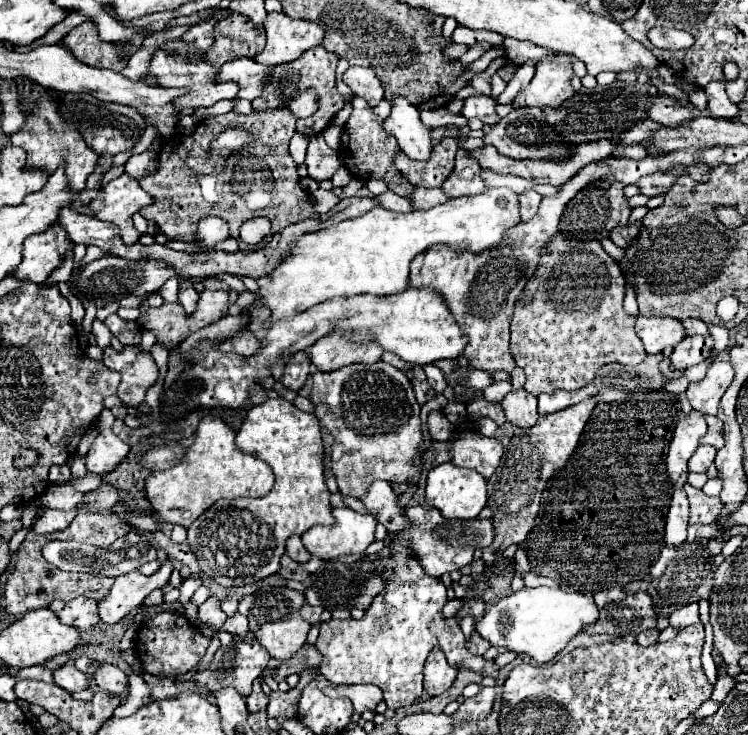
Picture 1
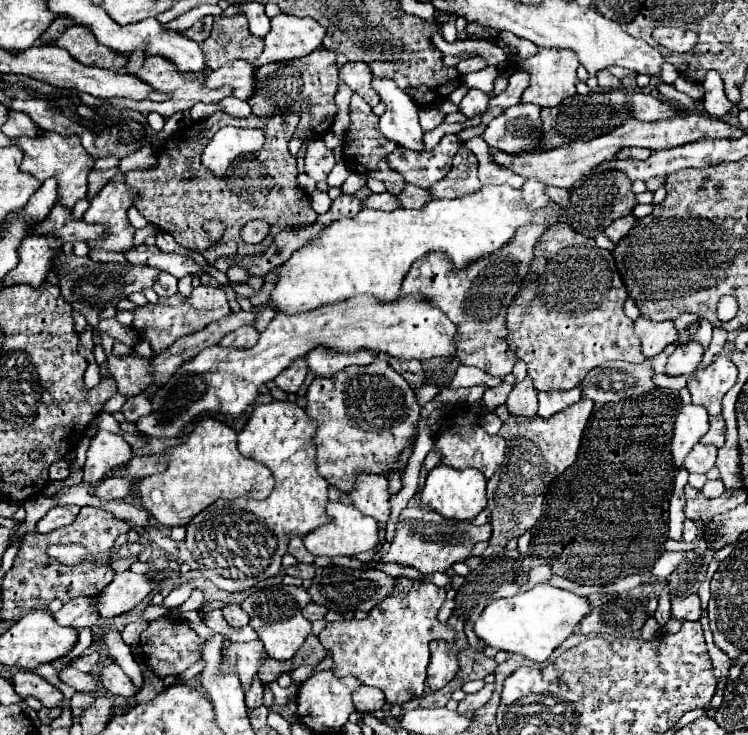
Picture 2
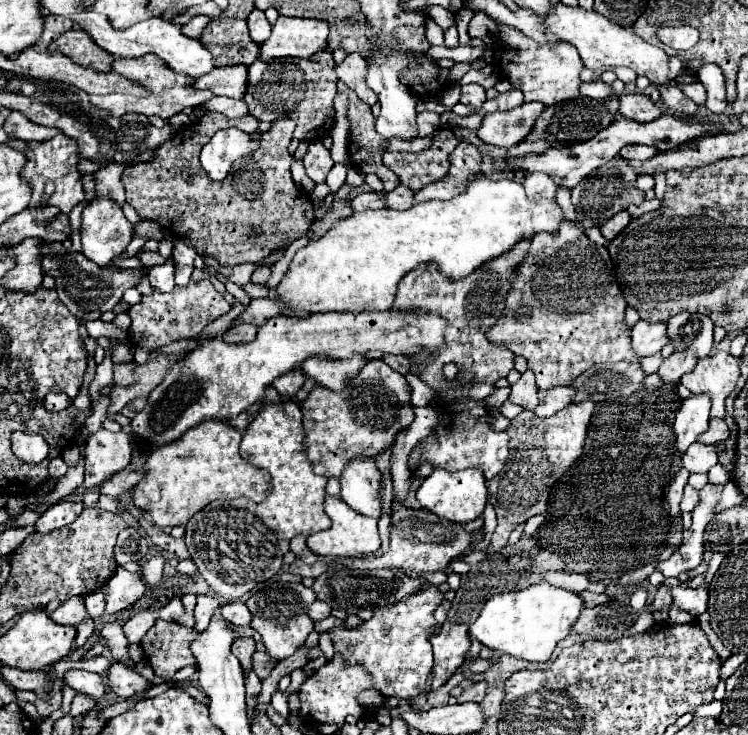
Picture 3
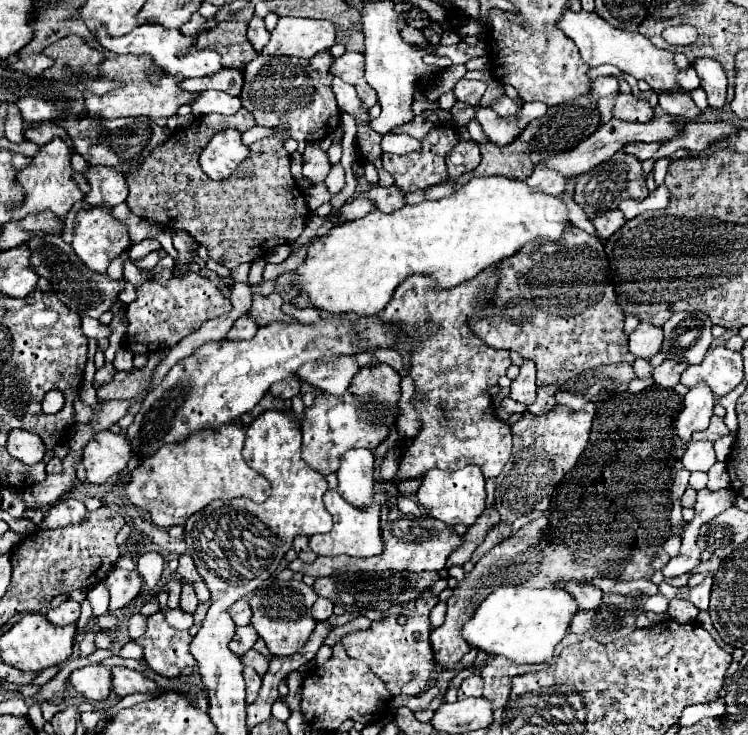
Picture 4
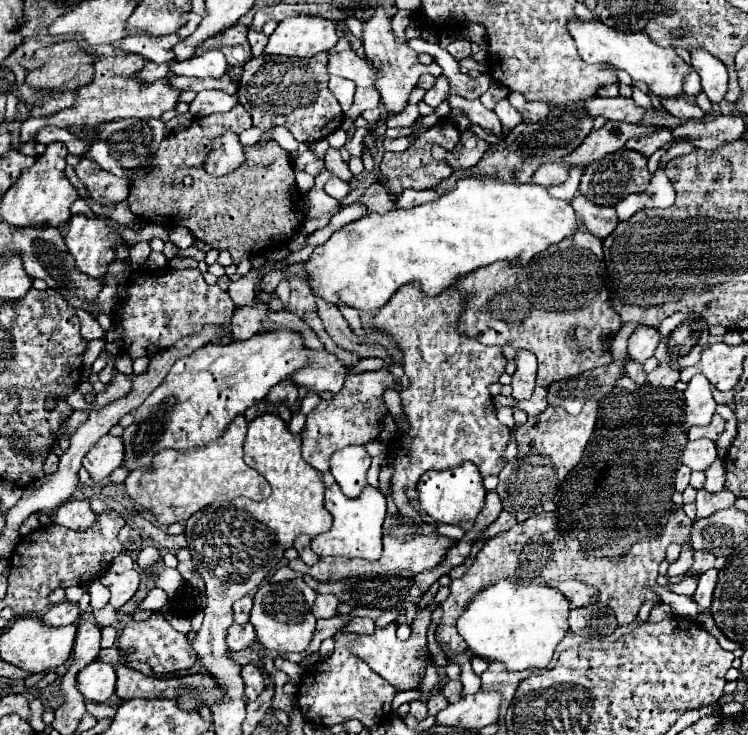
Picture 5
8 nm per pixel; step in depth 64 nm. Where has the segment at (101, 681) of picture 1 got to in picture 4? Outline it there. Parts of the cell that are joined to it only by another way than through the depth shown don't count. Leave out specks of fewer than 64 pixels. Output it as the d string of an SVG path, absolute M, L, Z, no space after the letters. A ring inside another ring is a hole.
M112 668L112 690L122 698L134 692L154 692L158 690L156 682L146 678L144 674L130 668Z

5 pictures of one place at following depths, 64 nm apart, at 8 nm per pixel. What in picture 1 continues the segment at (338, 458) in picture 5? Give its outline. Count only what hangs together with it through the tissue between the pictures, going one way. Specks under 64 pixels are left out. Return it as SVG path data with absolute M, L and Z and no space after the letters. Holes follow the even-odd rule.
M376 480L362 502L372 510L376 520L384 524L386 532L394 534L390 540L386 536L386 548L378 554L380 570L372 570L386 582L386 588L374 598L360 620L330 620L320 624L316 642L316 648L322 654L318 666L320 674L332 684L376 684L384 692L384 702L392 710L410 706L422 696L422 668L434 646L442 648L450 666L470 668L482 676L498 680L500 666L494 660L470 654L456 618L444 618L442 608L448 598L442 580L432 578L422 570L418 560L410 556L412 552L406 542L400 546L410 520L398 504L398 494L394 494L388 482Z

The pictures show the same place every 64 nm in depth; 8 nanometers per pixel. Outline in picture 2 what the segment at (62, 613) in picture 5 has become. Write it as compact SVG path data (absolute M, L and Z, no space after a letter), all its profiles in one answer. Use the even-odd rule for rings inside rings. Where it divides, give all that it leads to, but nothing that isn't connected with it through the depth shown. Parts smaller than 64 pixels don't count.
M74 598L66 602L56 614L56 622L60 626L72 626L72 628L86 628L94 626L98 622L98 612L92 610L92 598Z

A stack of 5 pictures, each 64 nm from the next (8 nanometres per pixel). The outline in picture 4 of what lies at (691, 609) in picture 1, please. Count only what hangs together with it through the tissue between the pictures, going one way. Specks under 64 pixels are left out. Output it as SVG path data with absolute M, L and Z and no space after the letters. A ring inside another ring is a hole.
M708 576L696 588L680 588L676 596L694 604L698 610L706 610L708 608L708 598L710 598L710 588L712 588L712 576Z

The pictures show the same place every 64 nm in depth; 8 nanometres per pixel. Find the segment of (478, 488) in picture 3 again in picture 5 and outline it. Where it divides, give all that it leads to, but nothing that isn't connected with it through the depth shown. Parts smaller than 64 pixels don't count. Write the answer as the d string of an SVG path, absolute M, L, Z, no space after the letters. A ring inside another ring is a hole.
M470 462L444 472L430 470L418 482L420 512L428 514L432 520L440 524L454 524L460 526L462 530L470 530L474 526L478 512L484 508L484 498L486 498L486 490L482 486L482 474Z

